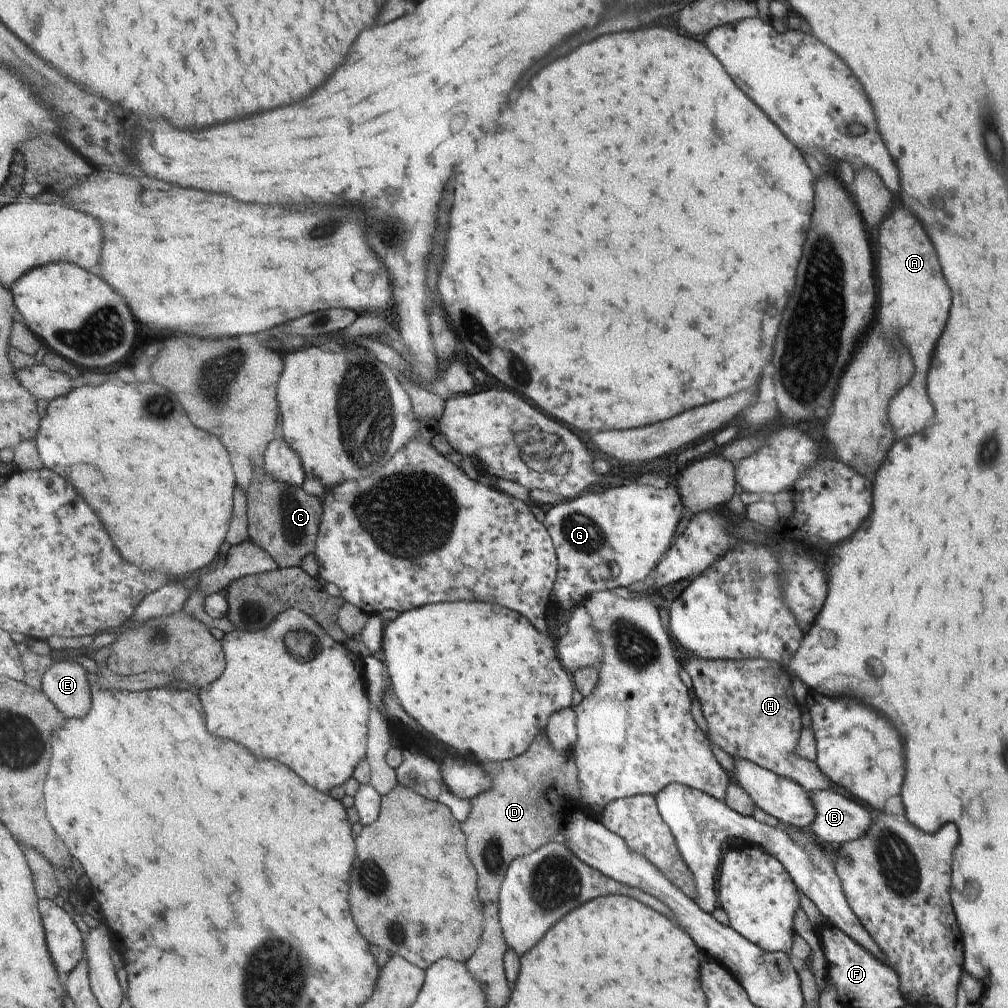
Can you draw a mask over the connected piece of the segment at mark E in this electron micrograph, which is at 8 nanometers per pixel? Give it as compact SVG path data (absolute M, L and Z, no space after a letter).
M69 658L55 660L44 674L43 692L67 719L84 719L91 712L94 700L88 674Z

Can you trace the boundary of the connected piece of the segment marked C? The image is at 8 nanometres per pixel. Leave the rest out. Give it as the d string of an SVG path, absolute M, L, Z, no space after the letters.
M264 466L255 469L247 495L249 540L275 555L281 569L299 567L307 554L314 554L324 515L322 497L309 495L302 487L275 480Z

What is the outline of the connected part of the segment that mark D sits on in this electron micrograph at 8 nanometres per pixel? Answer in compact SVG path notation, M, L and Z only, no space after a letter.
M546 732L536 736L529 750L524 755L508 761L482 762L483 768L493 779L493 786L489 792L471 799L472 813L462 823L463 832L467 835L468 855L478 872L478 887L480 899L484 905L500 901L500 890L509 867L516 858L523 858L533 854L543 845L549 843L553 834L561 833L566 816L571 808L583 809L583 794L580 791L579 769L573 751L560 753L552 747Z

